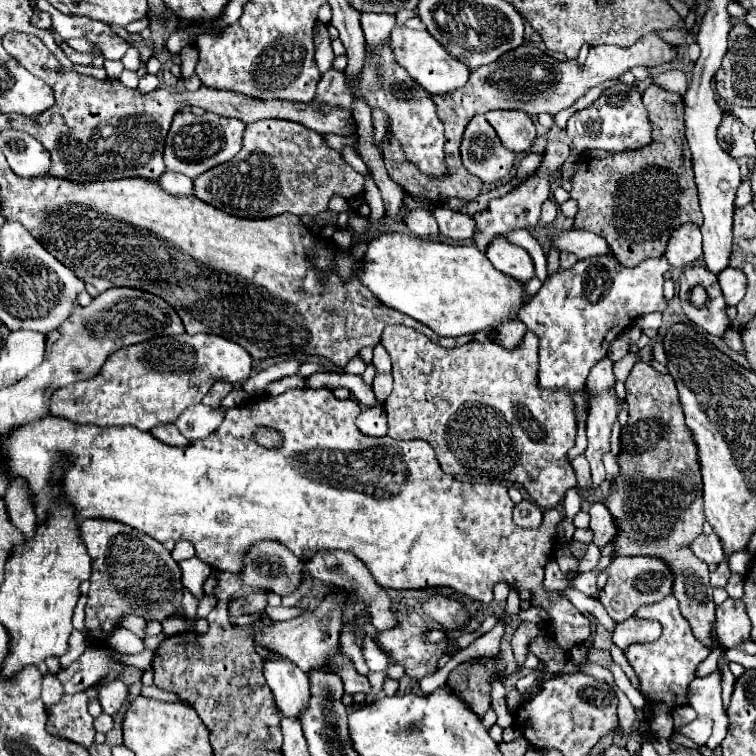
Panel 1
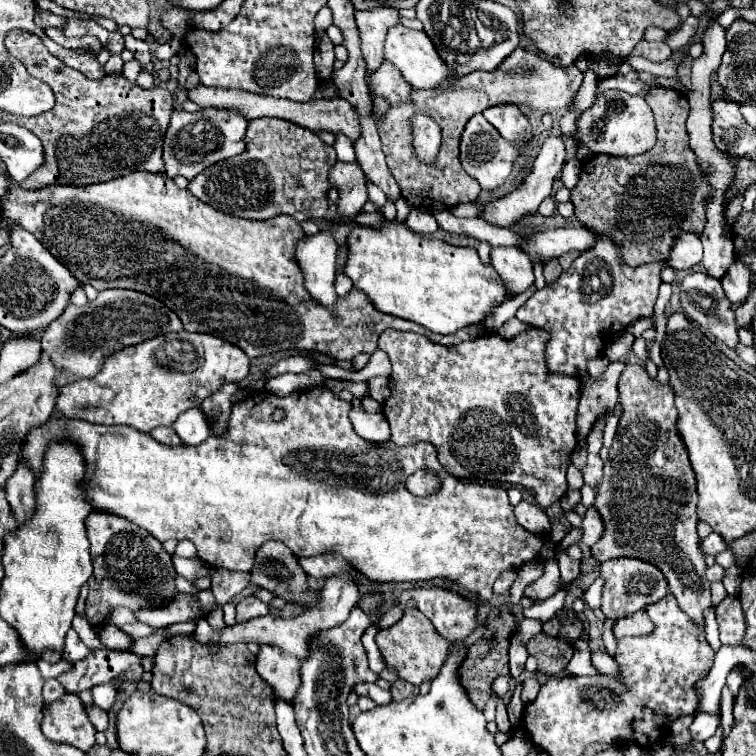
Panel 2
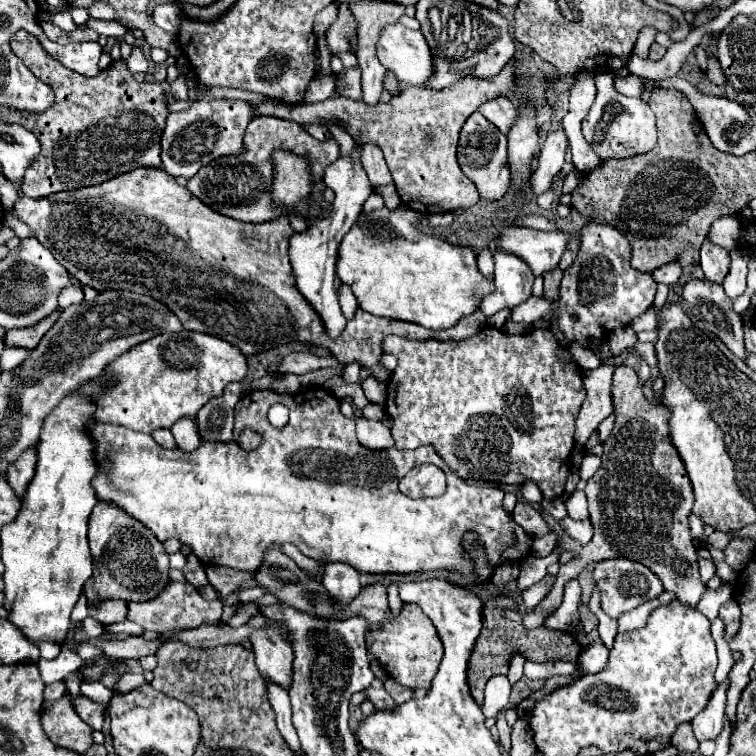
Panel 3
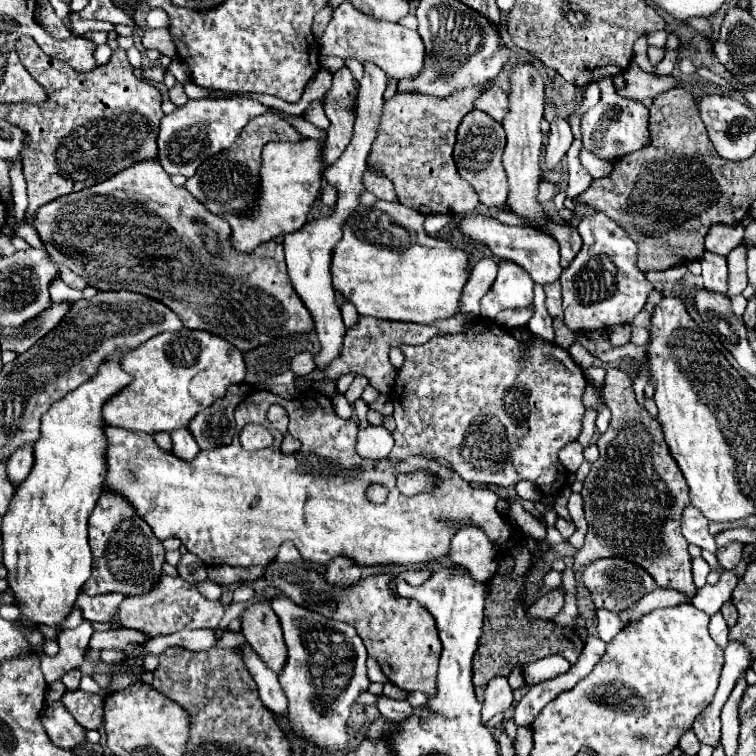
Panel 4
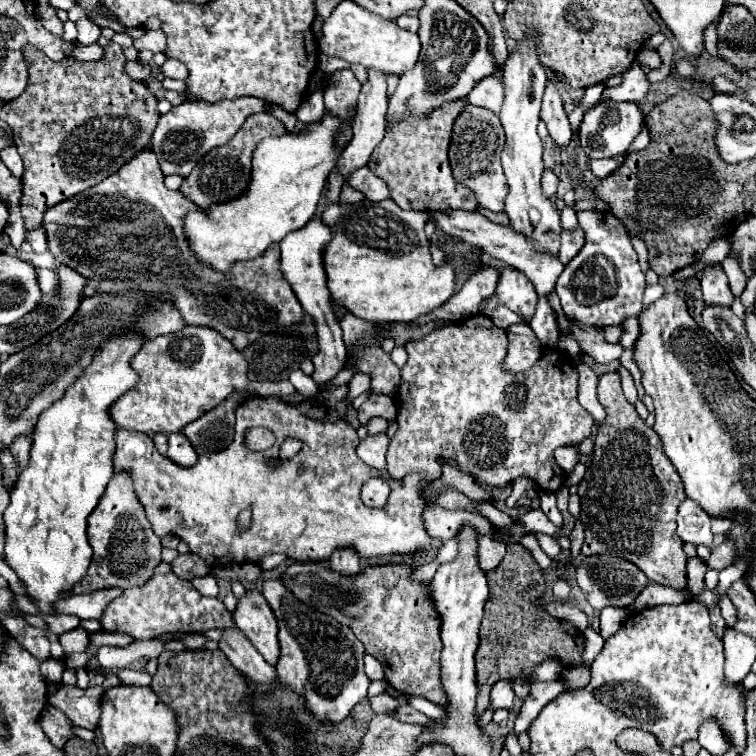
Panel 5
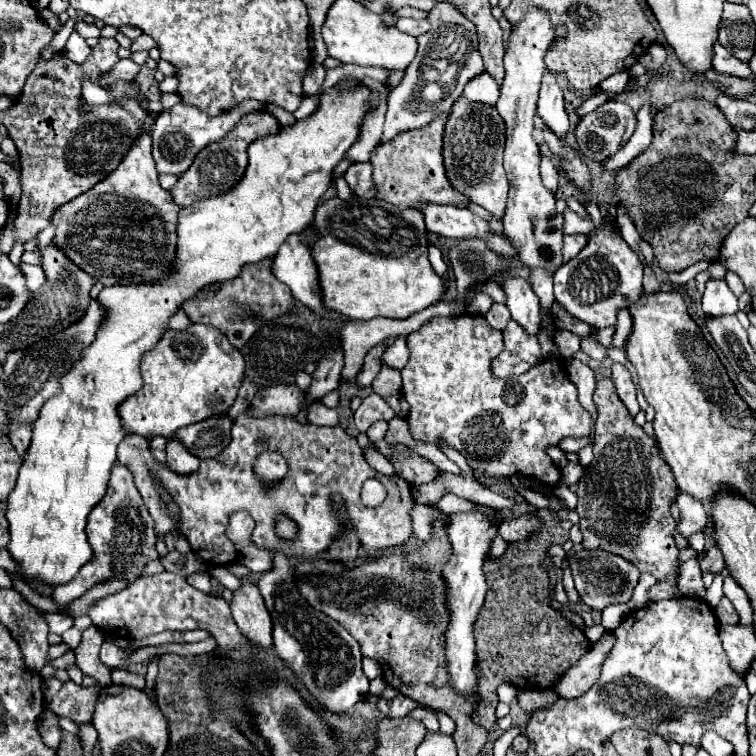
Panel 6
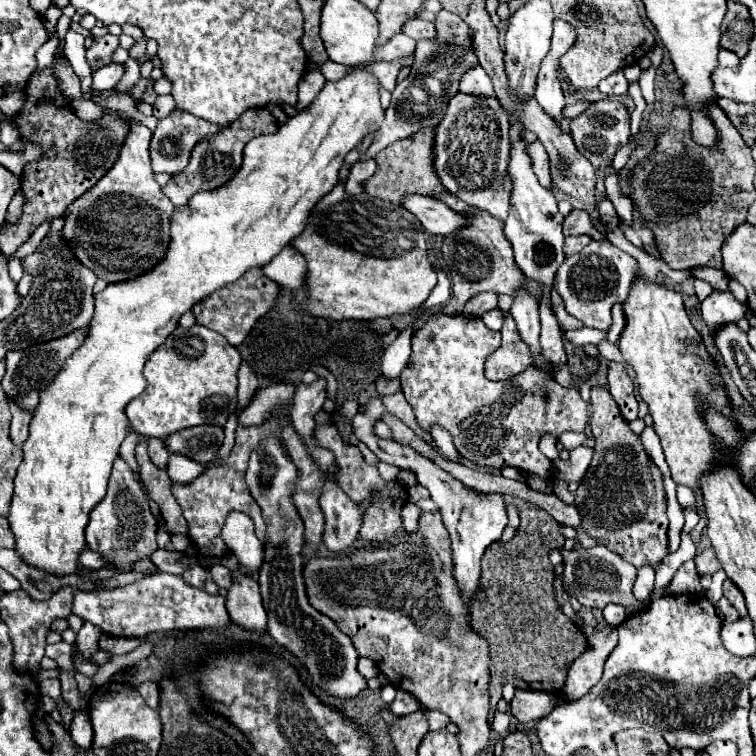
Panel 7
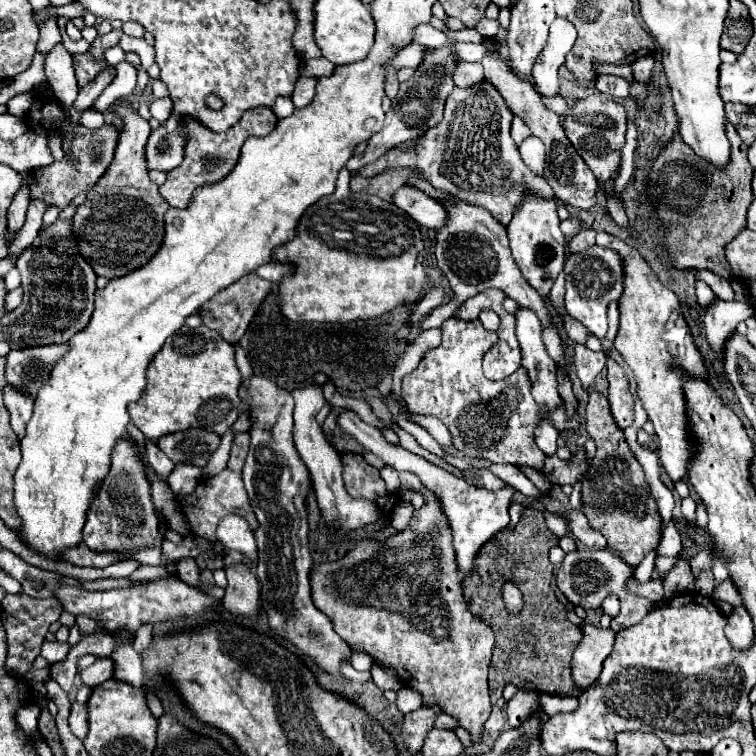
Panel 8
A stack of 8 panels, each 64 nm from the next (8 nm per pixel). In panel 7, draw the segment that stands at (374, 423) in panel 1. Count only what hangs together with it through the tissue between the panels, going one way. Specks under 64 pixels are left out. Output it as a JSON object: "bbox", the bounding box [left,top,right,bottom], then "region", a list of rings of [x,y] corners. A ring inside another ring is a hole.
{"bbox":[376,462,398,482],"region":[[[378,462],[376,464],[380,476],[386,480],[386,482],[396,482],[396,476],[398,476],[398,468],[392,468],[392,464],[384,464],[384,462]]]}

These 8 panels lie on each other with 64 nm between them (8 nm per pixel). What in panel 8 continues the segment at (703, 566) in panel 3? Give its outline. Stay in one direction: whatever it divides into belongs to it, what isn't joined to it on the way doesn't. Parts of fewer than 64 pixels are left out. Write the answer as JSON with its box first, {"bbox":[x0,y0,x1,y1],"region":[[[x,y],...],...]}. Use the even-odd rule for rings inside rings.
{"bbox":[664,560,694,596],"region":[[[680,560],[672,572],[664,578],[666,596],[680,596],[684,592],[694,592],[694,574],[690,570],[688,560]]]}

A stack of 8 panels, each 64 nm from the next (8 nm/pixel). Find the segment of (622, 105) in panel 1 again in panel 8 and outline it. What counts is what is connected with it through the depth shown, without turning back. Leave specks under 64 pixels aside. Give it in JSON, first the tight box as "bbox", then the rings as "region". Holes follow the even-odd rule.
{"bbox":[562,94,626,182],"region":[[[592,94],[572,106],[572,112],[570,116],[566,116],[562,126],[588,168],[596,174],[600,182],[606,182],[620,162],[620,150],[624,146],[626,134],[626,108],[614,100],[600,100],[596,98],[596,94]]]}

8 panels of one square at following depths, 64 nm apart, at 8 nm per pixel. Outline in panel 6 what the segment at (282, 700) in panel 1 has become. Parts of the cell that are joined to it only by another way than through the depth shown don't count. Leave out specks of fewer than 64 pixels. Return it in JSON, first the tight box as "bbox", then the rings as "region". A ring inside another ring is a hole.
{"bbox":[232,580,272,648],"region":[[[242,580],[240,590],[234,592],[232,618],[238,624],[240,632],[260,648],[272,648],[272,618],[264,606],[264,598],[258,592],[256,584]]]}

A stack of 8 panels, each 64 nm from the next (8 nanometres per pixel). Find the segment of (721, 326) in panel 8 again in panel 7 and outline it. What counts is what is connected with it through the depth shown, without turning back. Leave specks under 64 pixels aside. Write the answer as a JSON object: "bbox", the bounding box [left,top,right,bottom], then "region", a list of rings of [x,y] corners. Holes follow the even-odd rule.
{"bbox":[702,290,746,330],"region":[[[712,290],[712,294],[702,302],[702,316],[710,330],[716,330],[724,322],[736,322],[744,318],[746,310],[728,290]]]}

